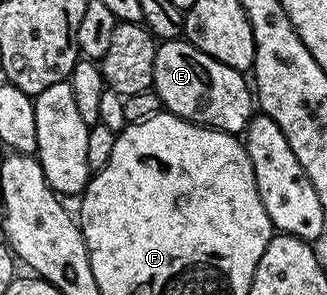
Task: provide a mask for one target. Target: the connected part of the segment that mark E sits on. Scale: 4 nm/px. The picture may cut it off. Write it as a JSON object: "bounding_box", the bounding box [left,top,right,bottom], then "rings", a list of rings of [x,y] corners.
{"bounding_box":[152,37,254,133],"rings":[[[183,37],[163,40],[157,46],[152,87],[167,114],[177,115],[179,119],[185,119],[188,123],[198,123],[202,127],[215,127],[218,131],[240,133],[247,128],[254,114],[254,91],[249,80],[241,72],[230,69],[230,65],[214,61],[214,57],[202,53],[202,49],[198,49]]]}

